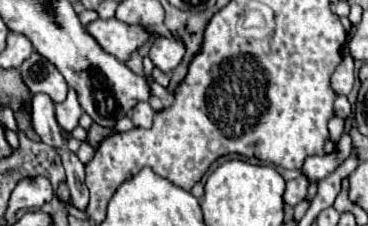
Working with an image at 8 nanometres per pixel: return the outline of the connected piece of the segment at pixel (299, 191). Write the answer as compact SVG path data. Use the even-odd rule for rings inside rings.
M297 176L295 180L289 180L285 186L283 202L289 206L297 206L301 200L305 200L307 188L309 188L309 180L305 176Z

